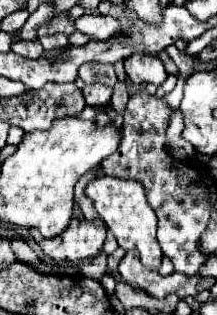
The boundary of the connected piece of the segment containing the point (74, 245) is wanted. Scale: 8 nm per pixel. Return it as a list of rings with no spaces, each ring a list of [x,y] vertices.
[[[74,218],[70,226],[54,238],[42,238],[36,228],[30,228],[32,238],[38,242],[40,250],[52,262],[80,262],[92,256],[98,256],[104,240],[106,240],[106,226],[100,218],[96,220],[78,220]]]

